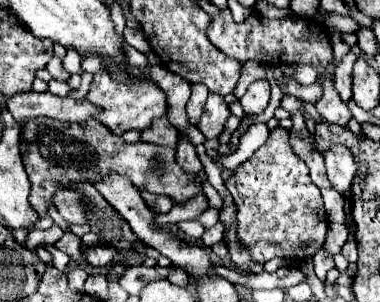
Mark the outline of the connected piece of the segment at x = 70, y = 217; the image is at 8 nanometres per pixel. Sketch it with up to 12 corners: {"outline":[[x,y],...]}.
{"outline":[[60,191],[52,205],[70,225],[84,225],[80,191]]}

